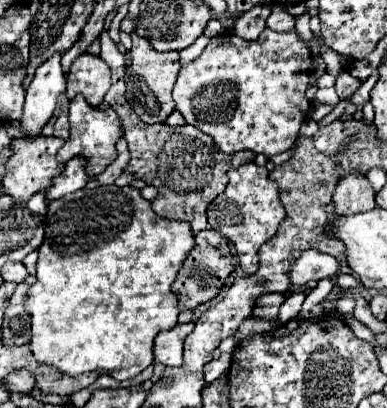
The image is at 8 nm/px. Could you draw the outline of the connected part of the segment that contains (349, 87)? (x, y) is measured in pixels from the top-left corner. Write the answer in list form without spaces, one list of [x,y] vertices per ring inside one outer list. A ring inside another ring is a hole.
[[[342,72],[338,78],[336,78],[336,92],[340,96],[340,100],[348,100],[360,86],[360,80],[354,78],[350,72]]]

